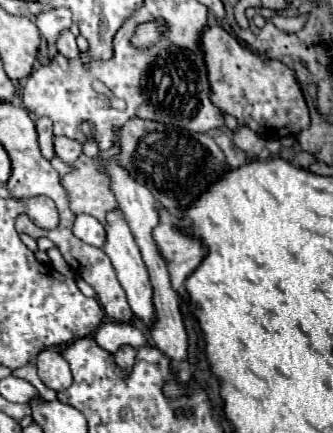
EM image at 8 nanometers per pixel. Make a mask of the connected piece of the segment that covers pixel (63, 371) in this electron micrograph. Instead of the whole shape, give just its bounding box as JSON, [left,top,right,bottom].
[37,349,71,391]

